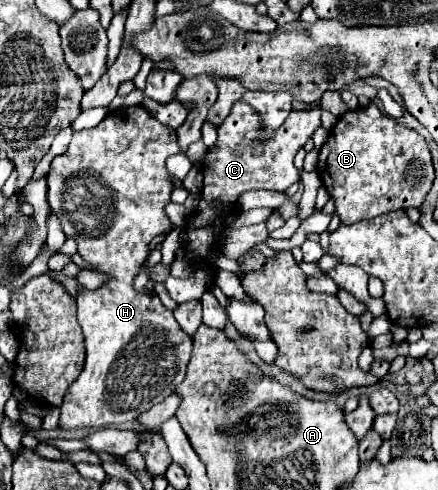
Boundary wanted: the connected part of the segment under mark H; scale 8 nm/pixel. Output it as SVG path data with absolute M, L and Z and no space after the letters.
M141 105L111 111L95 129L75 131L69 149L63 157L55 157L47 175L47 201L61 219L67 237L79 245L79 255L93 265L95 271L111 275L111 281L95 291L79 289L77 319L85 335L85 367L77 381L67 389L59 417L61 429L99 429L109 425L123 425L137 419L143 411L169 397L185 379L185 369L191 359L191 337L183 333L155 293L137 293L133 279L149 255L149 243L157 235L169 235L173 223L165 215L165 205L171 201L171 175L165 169L165 159L179 153L177 135L171 127L159 123Z

